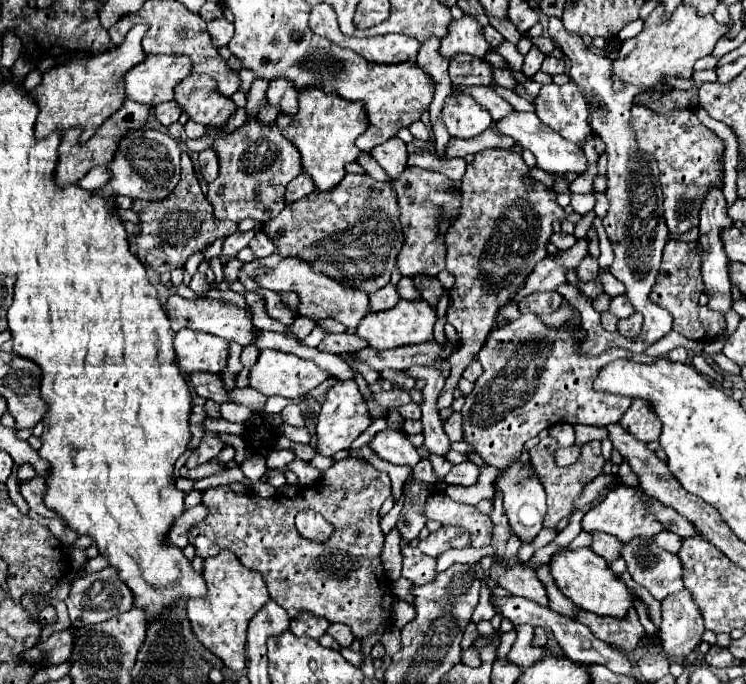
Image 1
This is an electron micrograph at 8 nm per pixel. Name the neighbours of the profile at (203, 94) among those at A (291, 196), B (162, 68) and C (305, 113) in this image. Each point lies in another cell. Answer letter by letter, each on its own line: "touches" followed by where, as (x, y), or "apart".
A: apart
B: touches (177, 84)
C: apart

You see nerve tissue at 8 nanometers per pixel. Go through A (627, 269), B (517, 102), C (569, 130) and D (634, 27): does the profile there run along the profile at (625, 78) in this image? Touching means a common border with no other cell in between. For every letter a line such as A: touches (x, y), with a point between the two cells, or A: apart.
A: touches (625, 86)
B: apart
C: apart
D: touches (637, 34)

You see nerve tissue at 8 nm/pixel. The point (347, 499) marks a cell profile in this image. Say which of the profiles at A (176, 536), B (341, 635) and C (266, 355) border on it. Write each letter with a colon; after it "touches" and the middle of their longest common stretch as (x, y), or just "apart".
A: touches (198, 522)
B: touches (345, 625)
C: apart

